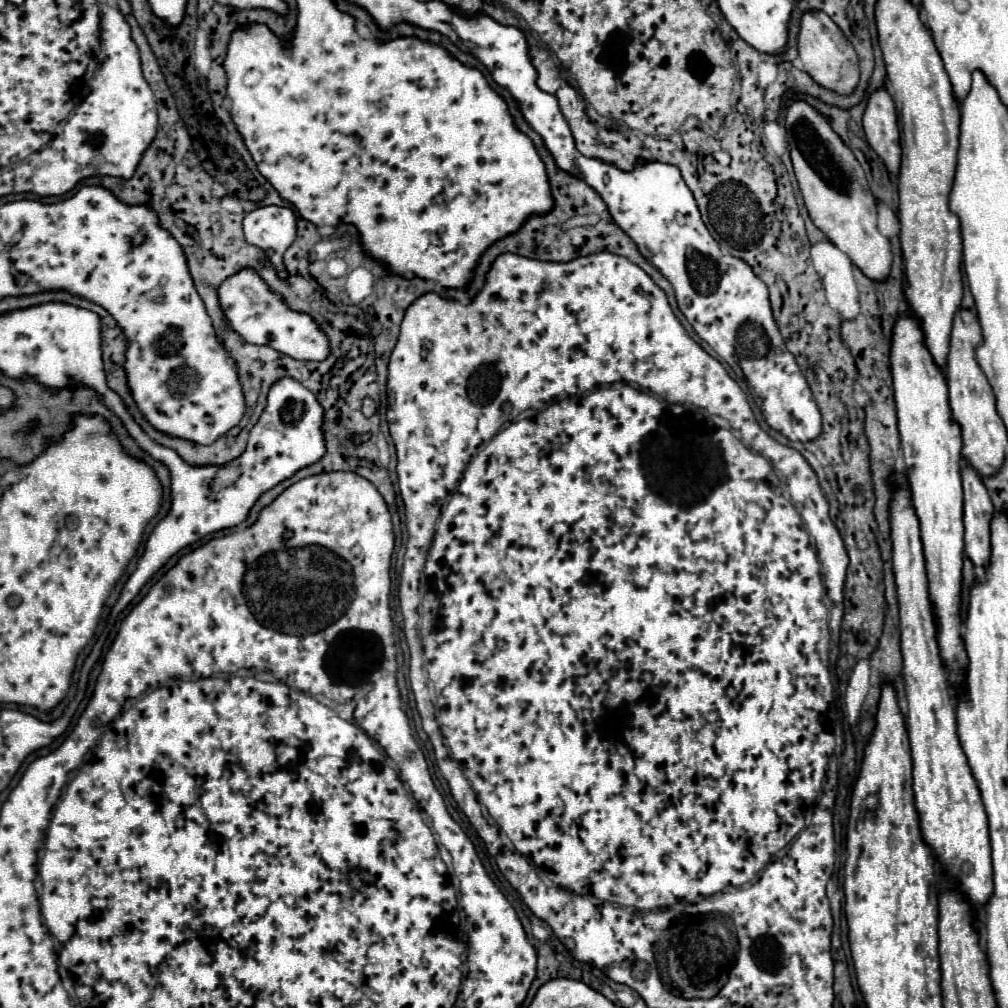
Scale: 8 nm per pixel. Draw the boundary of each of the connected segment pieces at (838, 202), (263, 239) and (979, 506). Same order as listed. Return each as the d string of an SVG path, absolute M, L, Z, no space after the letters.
M803 100L789 102L785 110L785 128L795 176L813 224L829 242L837 244L869 280L885 280L891 272L891 244L889 238L877 230L877 204L861 164L831 130L829 122Z
M261 206L245 214L243 230L249 244L261 248L279 272L287 276L283 268L283 252L297 238L297 216L285 206Z
M963 466L961 478L965 490L965 554L975 566L985 568L991 558L989 526L995 508L981 476L971 466Z

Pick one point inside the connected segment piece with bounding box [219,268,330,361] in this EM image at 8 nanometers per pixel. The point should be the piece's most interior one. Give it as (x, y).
(253, 309)

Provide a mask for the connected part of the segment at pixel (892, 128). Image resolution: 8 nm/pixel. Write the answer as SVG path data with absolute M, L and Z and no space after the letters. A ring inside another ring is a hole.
M879 88L871 94L863 116L863 128L869 146L885 162L889 174L897 176L901 164L897 110L885 88Z

